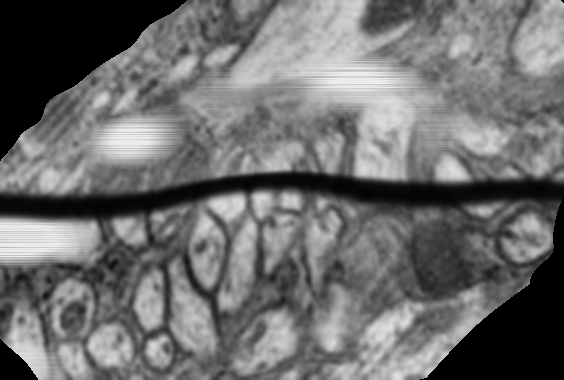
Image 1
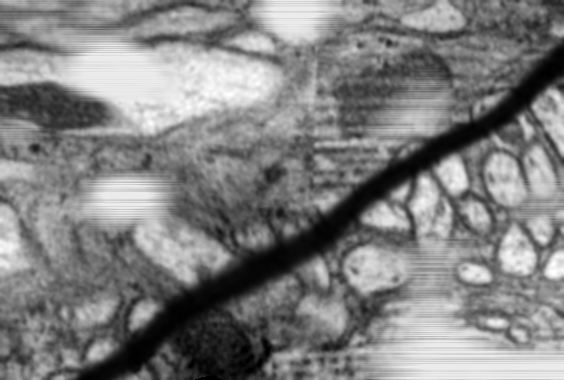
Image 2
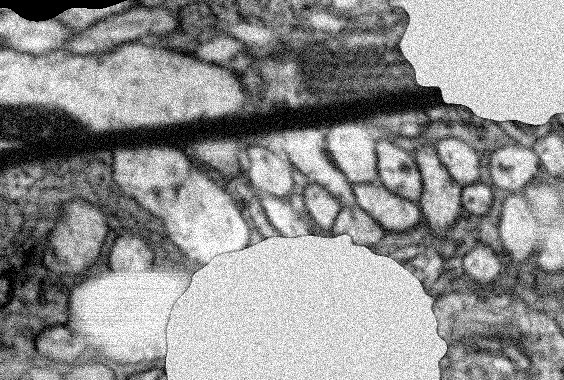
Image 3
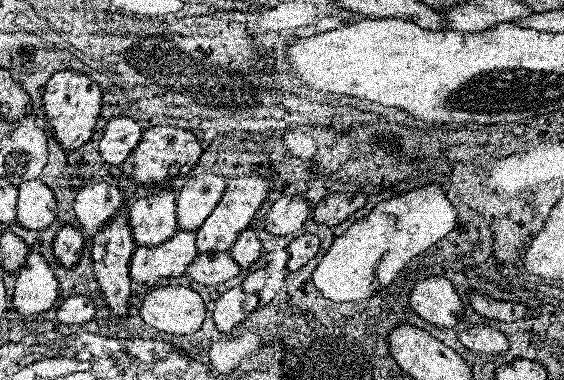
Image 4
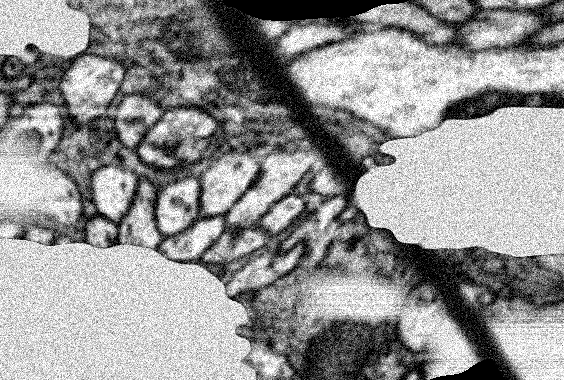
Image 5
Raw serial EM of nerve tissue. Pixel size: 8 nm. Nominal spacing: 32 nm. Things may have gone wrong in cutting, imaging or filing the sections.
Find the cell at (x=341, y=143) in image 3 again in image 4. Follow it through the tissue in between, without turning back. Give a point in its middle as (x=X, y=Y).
(x=197, y=200)

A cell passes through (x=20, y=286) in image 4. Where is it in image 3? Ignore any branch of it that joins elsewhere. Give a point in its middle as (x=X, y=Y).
(x=518, y=225)

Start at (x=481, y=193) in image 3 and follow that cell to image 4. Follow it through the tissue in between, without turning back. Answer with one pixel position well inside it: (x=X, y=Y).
(x=69, y=244)

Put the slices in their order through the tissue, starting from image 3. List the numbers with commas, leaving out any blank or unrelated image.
3, 1, 5, 2, 4

